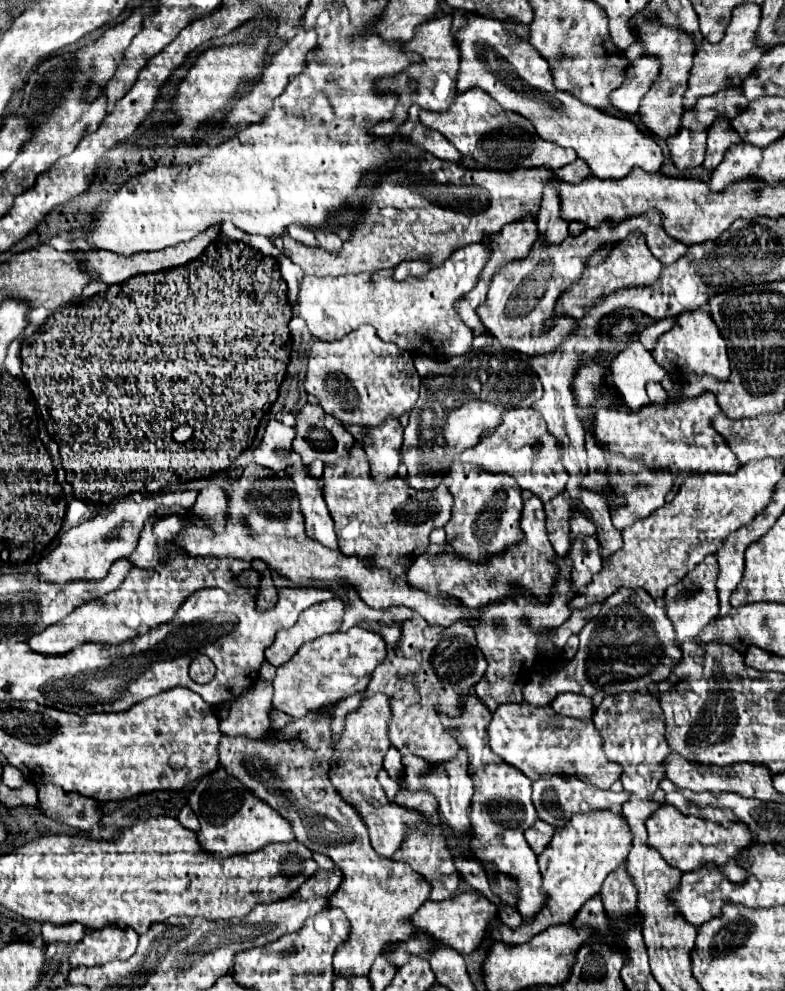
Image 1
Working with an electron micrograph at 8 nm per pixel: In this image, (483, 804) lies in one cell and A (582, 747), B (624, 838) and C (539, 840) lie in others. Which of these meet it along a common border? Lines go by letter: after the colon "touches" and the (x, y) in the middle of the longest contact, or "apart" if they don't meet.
A: touches (498, 755)
B: touches (542, 891)
C: touches (527, 841)

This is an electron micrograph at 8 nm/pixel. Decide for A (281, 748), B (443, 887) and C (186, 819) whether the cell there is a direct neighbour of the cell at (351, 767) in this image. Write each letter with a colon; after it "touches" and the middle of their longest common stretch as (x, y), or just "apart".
A: touches (352, 806)
B: touches (403, 840)
C: apart

